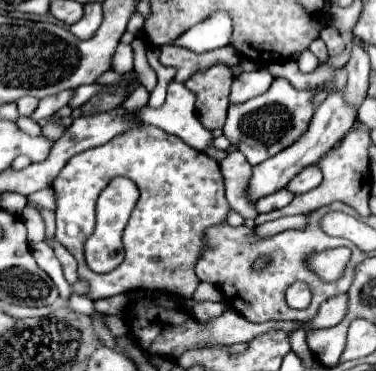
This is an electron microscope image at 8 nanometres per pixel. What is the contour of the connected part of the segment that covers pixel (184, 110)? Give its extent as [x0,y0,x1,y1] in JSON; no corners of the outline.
[133,82,229,162]

